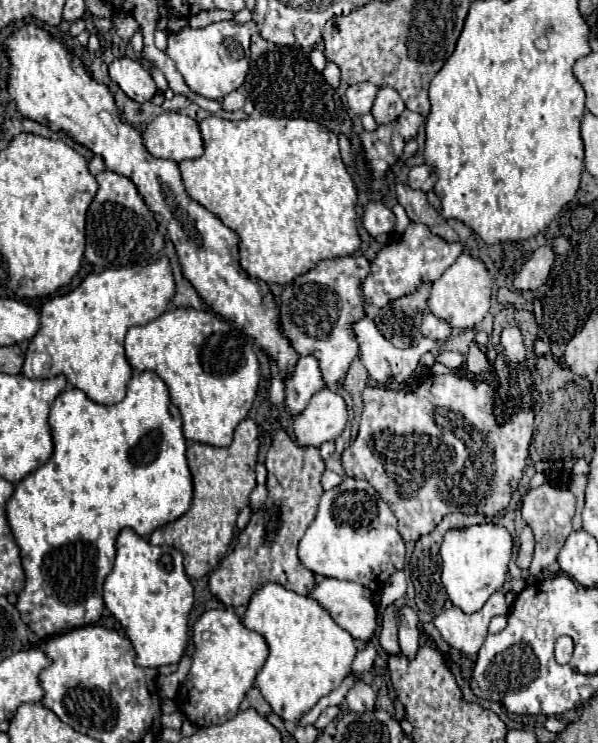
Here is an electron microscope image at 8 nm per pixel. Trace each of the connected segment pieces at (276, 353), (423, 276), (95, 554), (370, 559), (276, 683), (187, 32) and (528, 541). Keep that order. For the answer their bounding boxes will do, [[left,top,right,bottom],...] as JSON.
[[5,24,299,376],[361,222,461,308],[7,372,193,638],[299,478,405,590],[241,584,357,722],[165,20,257,102],[515,526,535,570]]

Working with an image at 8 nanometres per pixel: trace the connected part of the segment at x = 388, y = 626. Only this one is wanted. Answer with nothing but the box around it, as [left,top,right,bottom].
[379,606,399,654]

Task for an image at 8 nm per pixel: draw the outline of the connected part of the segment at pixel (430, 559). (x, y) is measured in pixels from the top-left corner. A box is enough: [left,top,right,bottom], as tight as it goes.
[409,512,483,614]

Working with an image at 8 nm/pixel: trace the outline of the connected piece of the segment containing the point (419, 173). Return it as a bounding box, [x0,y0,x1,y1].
[407,164,435,190]

